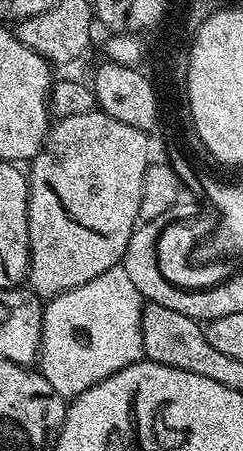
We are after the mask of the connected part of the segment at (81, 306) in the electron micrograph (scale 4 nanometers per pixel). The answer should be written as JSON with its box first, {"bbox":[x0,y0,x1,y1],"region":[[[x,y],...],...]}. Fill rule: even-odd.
{"bbox":[36,264,143,400],"region":[[[121,264],[49,299],[42,308],[42,348],[36,359],[44,380],[62,398],[73,400],[120,368],[143,361],[143,305],[140,292]]]}

